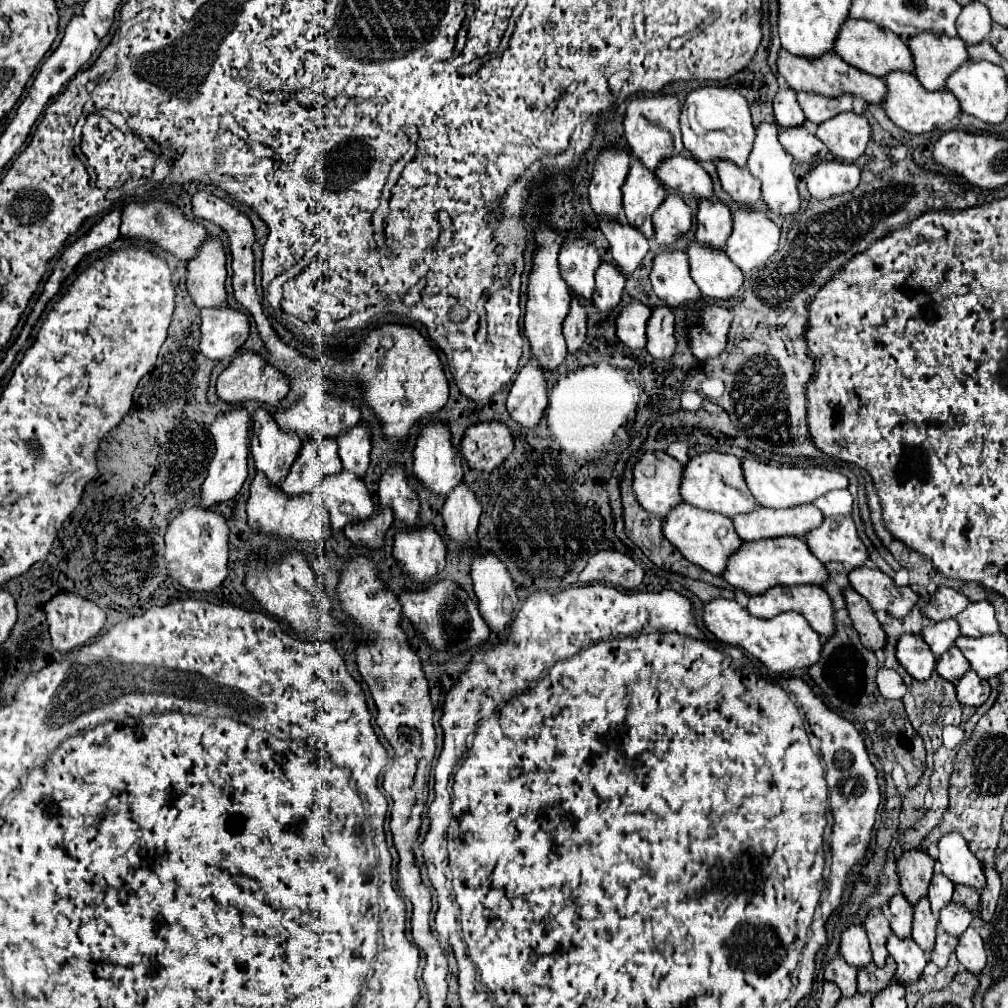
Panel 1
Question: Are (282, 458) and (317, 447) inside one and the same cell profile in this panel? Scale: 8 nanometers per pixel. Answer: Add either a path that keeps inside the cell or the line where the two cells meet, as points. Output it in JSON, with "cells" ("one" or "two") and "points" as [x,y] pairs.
{"cells":"two","points":[[280,487],[285,477],[290,473],[293,461],[296,461],[298,454],[300,454],[303,441]]}

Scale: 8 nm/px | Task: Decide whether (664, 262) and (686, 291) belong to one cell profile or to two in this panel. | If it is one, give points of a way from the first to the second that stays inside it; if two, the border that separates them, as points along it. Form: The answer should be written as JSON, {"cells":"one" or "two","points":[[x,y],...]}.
{"cells":"one","points":[[679,270]]}

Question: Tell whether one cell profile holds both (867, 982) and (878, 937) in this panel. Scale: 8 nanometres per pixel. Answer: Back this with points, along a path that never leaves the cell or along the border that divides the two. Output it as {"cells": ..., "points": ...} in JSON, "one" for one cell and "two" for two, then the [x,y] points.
{"cells":"two","points":[[873,963],[876,964],[876,966],[883,968],[886,965],[886,960],[888,959],[889,955]]}

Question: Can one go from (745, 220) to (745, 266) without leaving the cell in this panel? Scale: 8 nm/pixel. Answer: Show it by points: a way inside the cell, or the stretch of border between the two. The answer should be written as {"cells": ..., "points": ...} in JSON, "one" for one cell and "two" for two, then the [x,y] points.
{"cells":"one","points":[[755,243]]}

